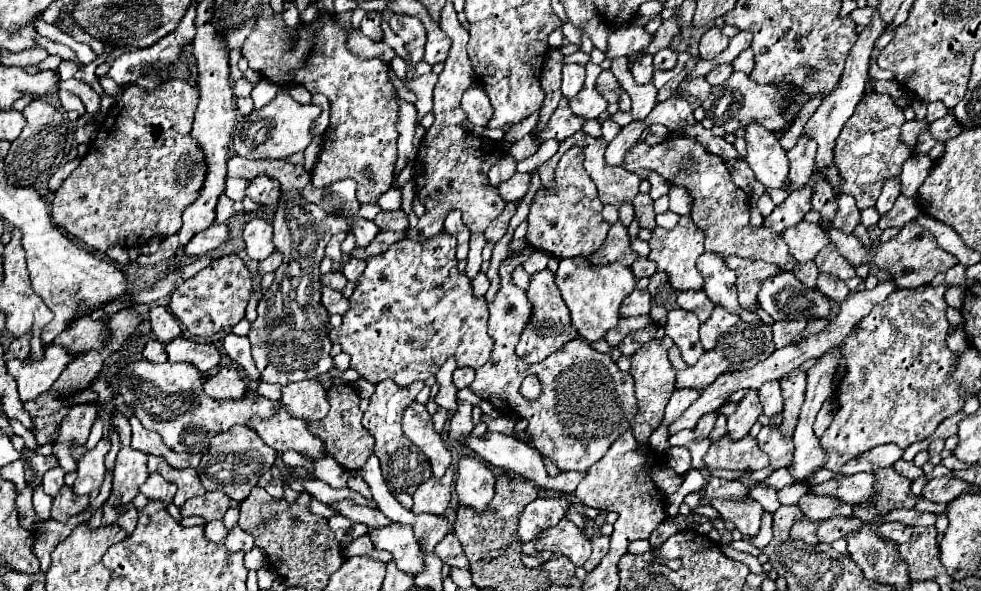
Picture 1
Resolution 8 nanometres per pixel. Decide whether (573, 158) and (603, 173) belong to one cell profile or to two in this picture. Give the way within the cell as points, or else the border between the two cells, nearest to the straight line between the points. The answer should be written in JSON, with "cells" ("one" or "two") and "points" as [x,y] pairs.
{"cells":"two","points":[[566,151],[573,146],[582,148],[585,155],[584,167],[592,181],[596,184],[600,201],[604,205]]}

